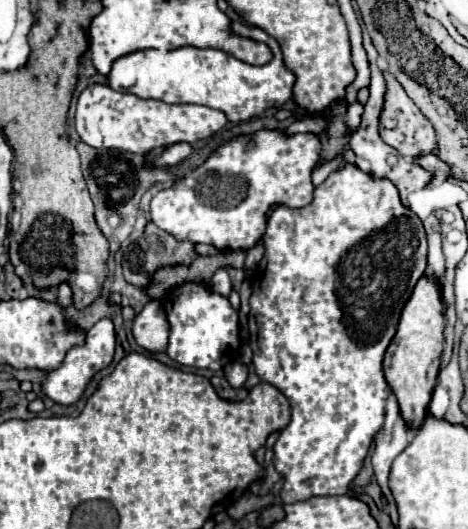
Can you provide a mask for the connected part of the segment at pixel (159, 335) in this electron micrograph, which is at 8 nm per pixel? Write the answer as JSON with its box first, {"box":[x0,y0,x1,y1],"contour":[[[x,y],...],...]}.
{"box":[134,301,170,351],"contour":[[[150,301],[134,319],[134,339],[146,351],[164,351],[170,325],[158,301]]]}

